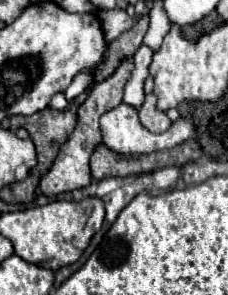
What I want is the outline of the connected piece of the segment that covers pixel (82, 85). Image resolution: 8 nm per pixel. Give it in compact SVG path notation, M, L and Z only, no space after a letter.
M82 73L82 75L76 75L74 81L70 83L70 87L64 91L64 97L70 101L74 101L88 85L90 85L90 79L92 79L92 73Z

